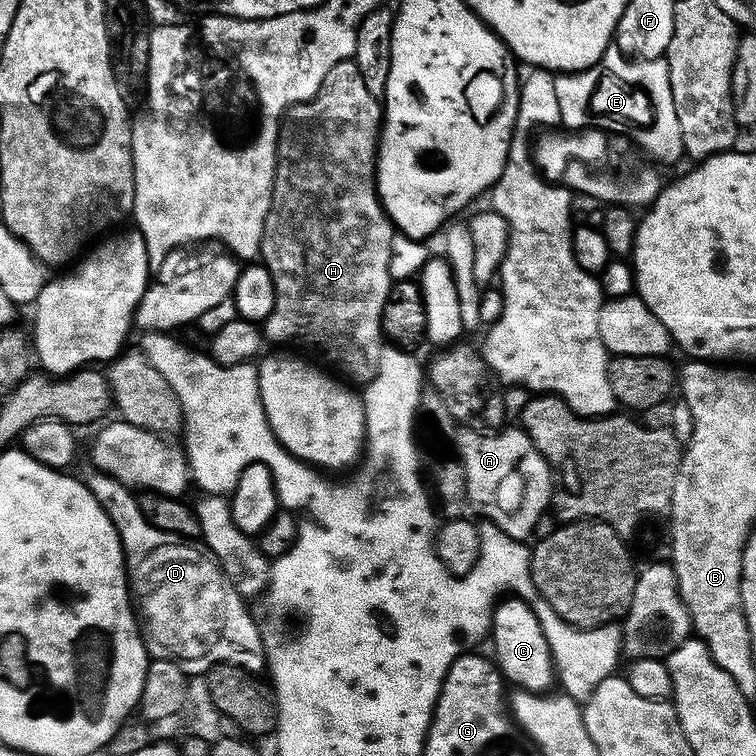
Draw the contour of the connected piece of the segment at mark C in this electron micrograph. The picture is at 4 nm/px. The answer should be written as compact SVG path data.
M516 596L499 601L493 608L490 641L494 646L495 663L501 675L515 687L537 694L545 693L554 682L554 659L548 637L543 632L531 605Z

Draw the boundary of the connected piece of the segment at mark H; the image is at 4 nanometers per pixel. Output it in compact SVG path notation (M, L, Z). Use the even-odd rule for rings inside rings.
M355 59L343 60L331 67L330 74L322 78L322 86L306 102L293 104L280 121L280 133L276 139L276 173L270 198L270 210L264 219L264 229L260 239L260 256L274 282L274 310L262 322L262 332L276 344L293 344L296 348L305 348L316 352L315 359L323 362L329 369L337 368L341 377L349 376L357 380L360 386L368 384L378 374L380 352L386 347L386 341L380 330L382 310L390 294L394 277L391 272L391 244L394 237L394 225L388 219L380 205L380 195L376 193L376 150L380 143L380 126L382 123L382 104L377 97L366 90L366 82L358 70Z

